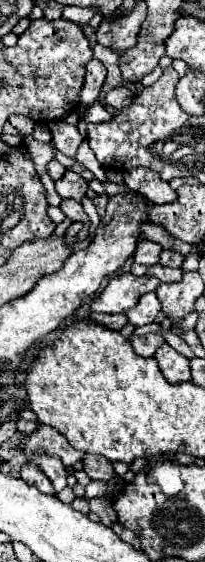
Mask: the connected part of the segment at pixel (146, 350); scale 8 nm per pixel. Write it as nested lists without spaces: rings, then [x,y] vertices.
[[[148,333],[148,335],[132,335],[130,343],[136,351],[136,355],[140,357],[152,357],[156,353],[156,349],[164,343],[164,337],[160,333]]]

